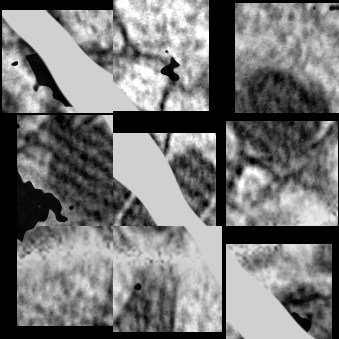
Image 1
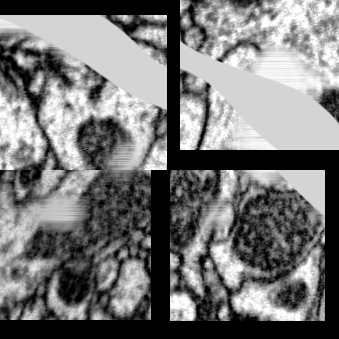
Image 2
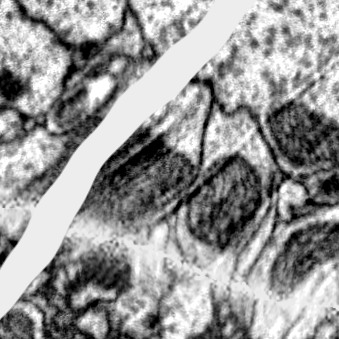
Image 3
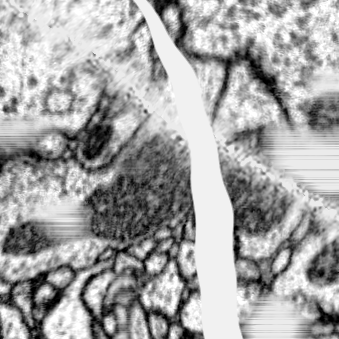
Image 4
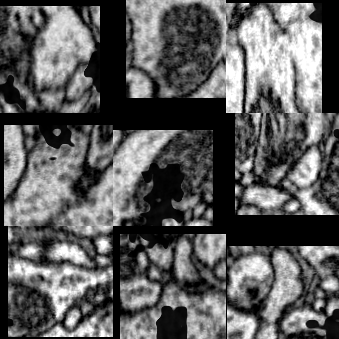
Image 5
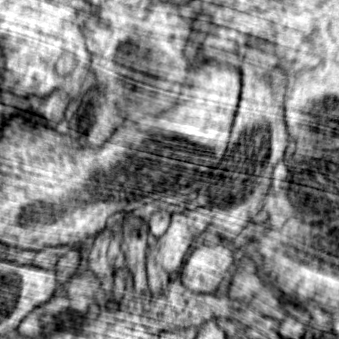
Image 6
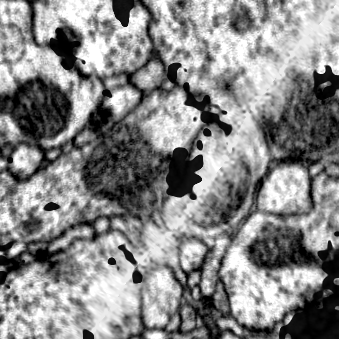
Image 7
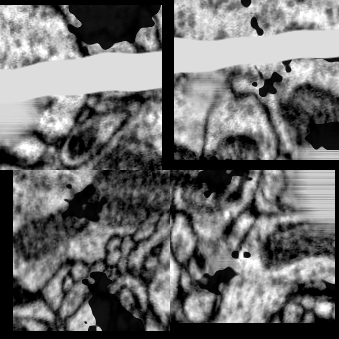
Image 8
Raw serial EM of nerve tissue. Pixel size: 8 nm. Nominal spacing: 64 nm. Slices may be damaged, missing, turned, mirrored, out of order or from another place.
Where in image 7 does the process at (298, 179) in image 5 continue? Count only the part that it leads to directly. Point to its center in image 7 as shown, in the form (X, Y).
(286, 190)

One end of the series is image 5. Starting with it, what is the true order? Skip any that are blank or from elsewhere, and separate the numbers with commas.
5, 2, 6, 4, 8, 3, 1, 7

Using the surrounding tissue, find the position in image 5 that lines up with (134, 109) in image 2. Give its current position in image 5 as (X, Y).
(218, 0)

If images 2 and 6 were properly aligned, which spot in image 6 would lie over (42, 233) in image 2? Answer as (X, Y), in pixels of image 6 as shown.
(99, 182)

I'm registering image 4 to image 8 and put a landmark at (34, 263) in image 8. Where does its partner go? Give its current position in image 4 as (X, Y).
(22, 254)

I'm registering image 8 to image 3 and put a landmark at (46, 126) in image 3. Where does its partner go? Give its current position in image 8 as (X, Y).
(65, 153)

